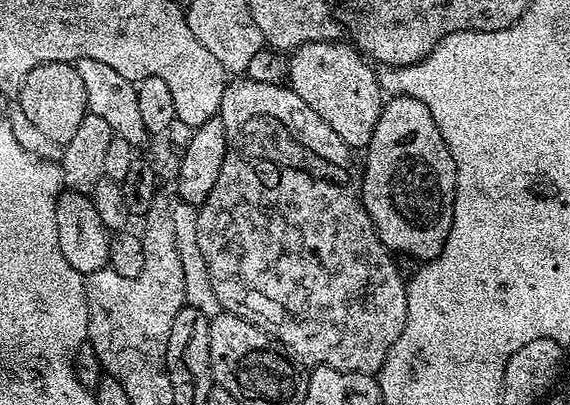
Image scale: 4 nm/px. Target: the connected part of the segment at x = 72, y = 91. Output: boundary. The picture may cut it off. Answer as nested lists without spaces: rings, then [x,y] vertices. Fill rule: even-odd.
[[[46,62],[29,76],[25,76],[25,84],[21,84],[17,95],[19,110],[23,118],[47,142],[56,142],[59,148],[64,148],[76,135],[81,120],[89,113],[85,84],[81,76],[77,76],[77,68],[70,62]]]

